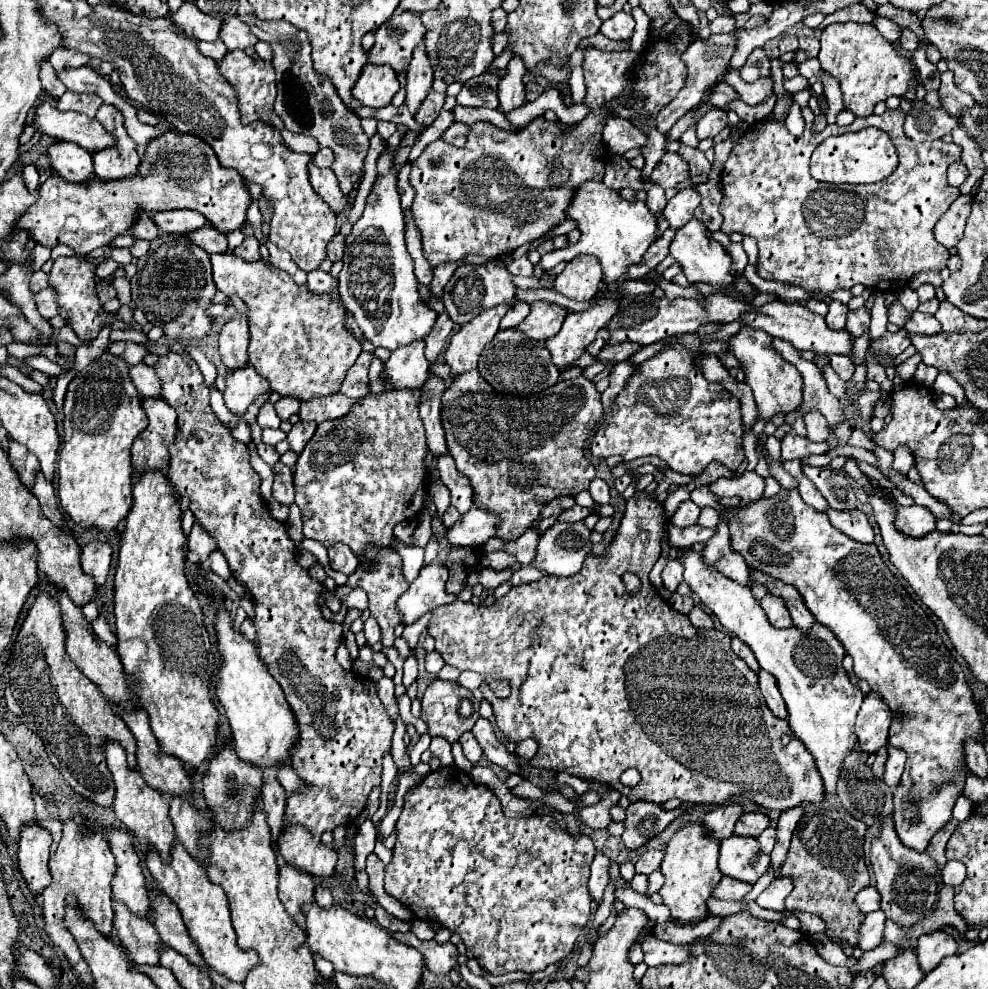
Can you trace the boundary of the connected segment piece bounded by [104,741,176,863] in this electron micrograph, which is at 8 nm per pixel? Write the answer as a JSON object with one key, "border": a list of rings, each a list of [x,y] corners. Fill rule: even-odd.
{"border":[[[106,743],[106,763],[108,769],[112,771],[114,783],[116,783],[116,801],[114,801],[114,813],[116,819],[120,823],[124,823],[144,847],[154,847],[160,855],[160,859],[164,863],[170,863],[170,849],[176,841],[176,831],[174,831],[174,823],[168,815],[168,799],[164,799],[158,791],[154,791],[150,785],[146,785],[146,781],[142,779],[142,775],[138,771],[128,771],[126,765],[126,751],[122,749],[120,743]]]}

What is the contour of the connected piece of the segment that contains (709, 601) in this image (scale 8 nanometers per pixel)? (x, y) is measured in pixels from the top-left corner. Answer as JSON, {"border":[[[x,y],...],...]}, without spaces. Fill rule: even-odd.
{"border":[[[690,551],[680,561],[686,567],[684,581],[690,585],[692,593],[700,597],[700,601],[718,617],[728,633],[752,649],[760,669],[776,677],[776,685],[780,687],[788,709],[788,725],[814,755],[816,767],[824,779],[826,793],[834,795],[842,761],[856,745],[854,721],[864,699],[862,691],[850,681],[842,667],[842,659],[846,655],[844,647],[838,643],[836,635],[832,635],[832,631],[820,623],[814,623],[808,635],[804,635],[804,631],[798,627],[774,629],[749,586],[740,585],[714,571],[712,567],[706,567],[700,553]]]}

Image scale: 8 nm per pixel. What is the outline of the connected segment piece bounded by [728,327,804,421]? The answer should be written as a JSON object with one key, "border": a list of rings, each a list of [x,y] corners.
{"border":[[[742,327],[736,337],[728,341],[732,347],[732,353],[736,359],[742,363],[742,369],[746,373],[746,383],[750,385],[758,411],[760,411],[760,421],[770,421],[774,415],[782,413],[788,415],[802,405],[802,379],[800,373],[796,371],[794,365],[786,363],[772,347],[772,337],[766,335],[764,331],[756,331],[750,327]]]}

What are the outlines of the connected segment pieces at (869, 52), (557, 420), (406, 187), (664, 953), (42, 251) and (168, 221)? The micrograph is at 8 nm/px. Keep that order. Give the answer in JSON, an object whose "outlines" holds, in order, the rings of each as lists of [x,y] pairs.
{"outlines":[[[[834,23],[820,35],[818,61],[824,71],[840,81],[844,107],[858,117],[874,113],[874,105],[896,95],[902,97],[908,87],[916,87],[912,61],[894,53],[892,45],[878,33],[874,25],[860,23]]],[[[478,371],[456,375],[442,395],[442,425],[446,431],[448,451],[454,457],[458,471],[470,479],[476,507],[500,517],[500,523],[496,525],[498,539],[518,539],[548,501],[556,497],[576,497],[588,487],[596,477],[596,469],[584,455],[584,443],[594,433],[594,423],[600,421],[600,415],[600,393],[594,383],[584,377],[560,381],[536,395],[510,397],[494,391]]],[[[404,165],[402,169],[400,169],[400,173],[398,173],[398,193],[400,193],[400,197],[402,197],[402,209],[406,211],[410,205],[412,205],[412,201],[414,201],[414,189],[412,189],[412,185],[408,183],[408,175],[410,175],[410,165]]],[[[646,935],[646,939],[642,941],[642,949],[644,949],[644,963],[648,967],[656,967],[662,963],[682,963],[690,955],[690,945],[672,945],[656,939],[654,935]]],[[[36,245],[36,247],[32,249],[32,269],[34,269],[34,273],[40,271],[40,267],[42,267],[48,259],[50,259],[50,249],[46,249],[46,247],[42,247],[42,245]]],[[[160,211],[152,215],[152,221],[158,225],[160,233],[186,233],[196,231],[206,225],[204,215],[198,211]]]]}

